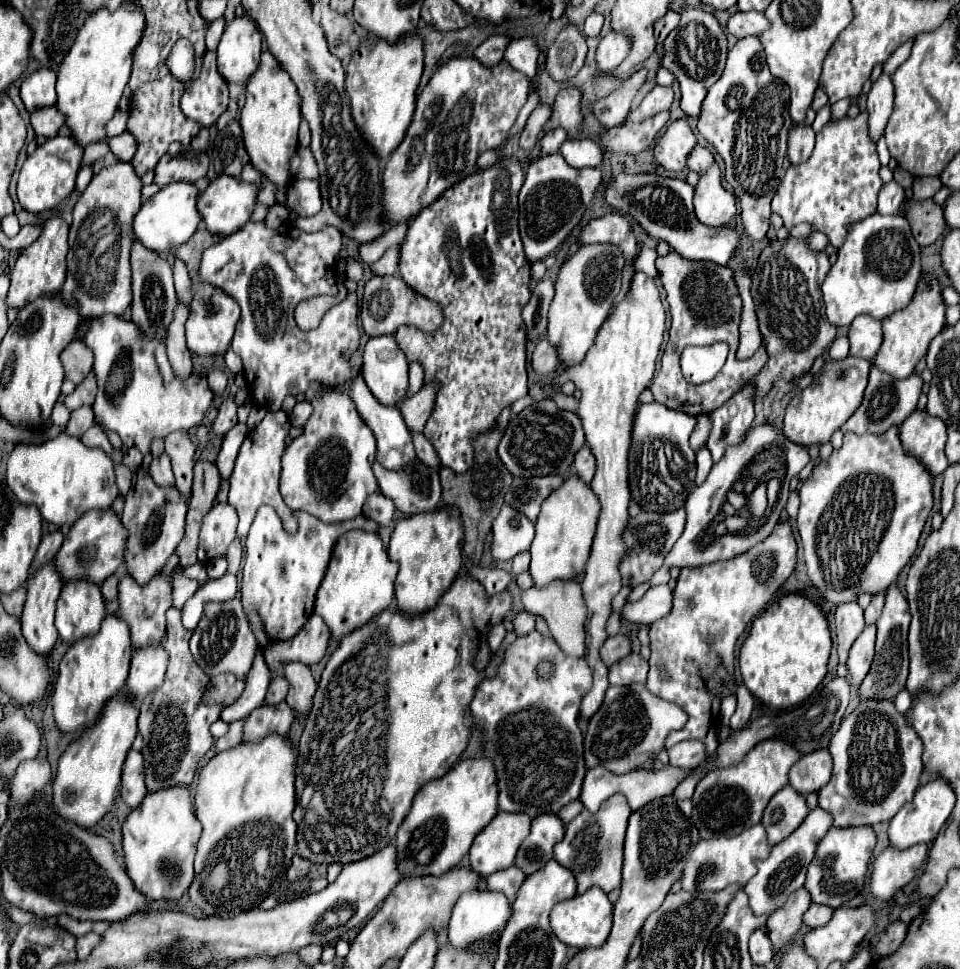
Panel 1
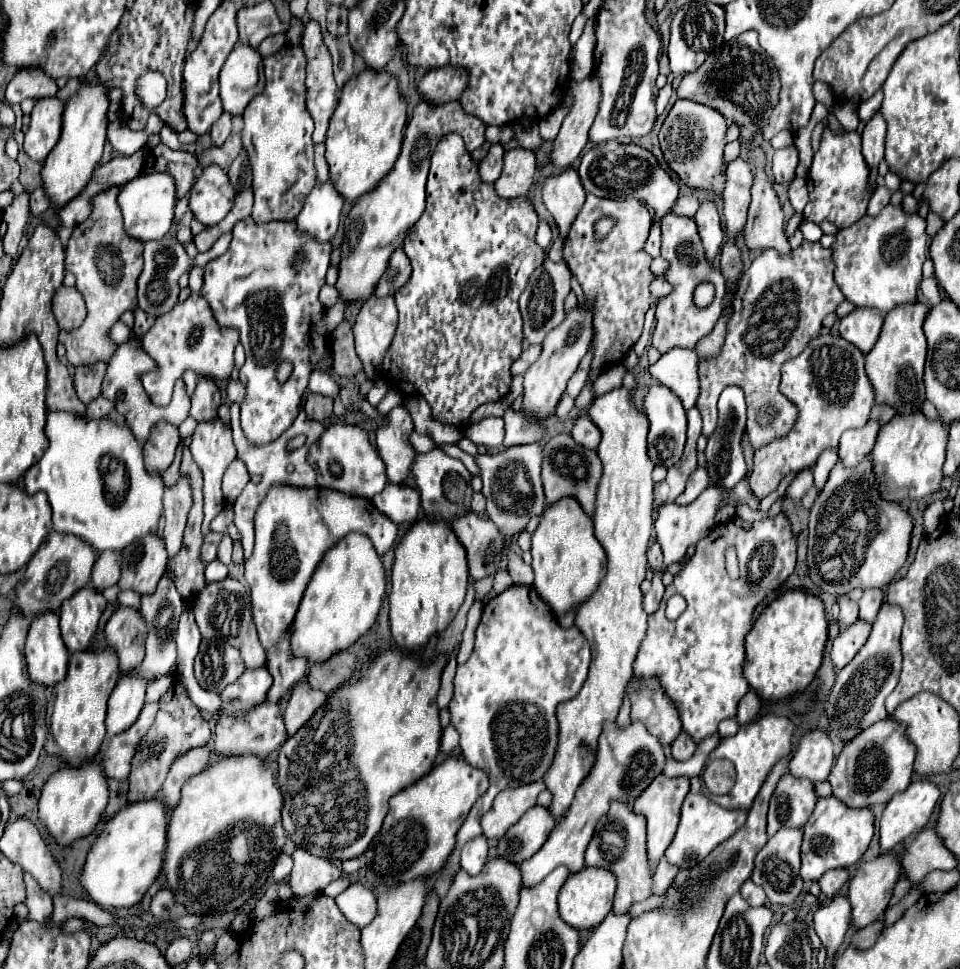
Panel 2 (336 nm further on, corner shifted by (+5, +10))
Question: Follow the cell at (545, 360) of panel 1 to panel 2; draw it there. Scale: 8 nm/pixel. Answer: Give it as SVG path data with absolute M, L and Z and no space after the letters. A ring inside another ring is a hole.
M530 345L526 351L522 351L522 355L512 363L512 375L522 375L540 357L540 351L540 345Z

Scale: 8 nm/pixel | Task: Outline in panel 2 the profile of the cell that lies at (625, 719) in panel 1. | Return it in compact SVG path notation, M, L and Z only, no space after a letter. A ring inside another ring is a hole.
M632 679L640 687L638 693L628 685L626 693L632 701L632 719L642 721L652 735L656 735L662 747L670 745L682 731L682 723L676 707L662 691L658 679Z

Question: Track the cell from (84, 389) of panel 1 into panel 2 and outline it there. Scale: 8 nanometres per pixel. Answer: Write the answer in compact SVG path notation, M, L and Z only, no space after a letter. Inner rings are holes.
M104 361L92 363L90 367L76 367L74 383L76 383L78 399L88 405L96 397L100 397L104 375L106 375L106 363Z

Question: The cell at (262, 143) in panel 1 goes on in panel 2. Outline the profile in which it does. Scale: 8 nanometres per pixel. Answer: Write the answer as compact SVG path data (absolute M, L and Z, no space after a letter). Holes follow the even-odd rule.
M284 45L278 53L264 59L266 87L244 111L242 145L248 153L252 167L252 189L254 189L254 211L256 223L268 221L292 221L300 213L308 191L316 185L314 171L314 123L306 109L304 89L304 53L300 47Z

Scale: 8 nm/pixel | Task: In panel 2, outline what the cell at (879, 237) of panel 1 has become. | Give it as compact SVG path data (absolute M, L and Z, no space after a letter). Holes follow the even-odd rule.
M886 205L880 215L864 217L838 233L834 249L834 279L848 301L856 307L888 313L898 305L914 303L922 281L928 235L926 221L920 215L908 215L900 205Z

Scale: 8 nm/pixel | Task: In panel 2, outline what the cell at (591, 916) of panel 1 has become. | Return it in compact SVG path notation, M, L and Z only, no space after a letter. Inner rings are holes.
M584 867L578 873L572 873L560 889L558 907L560 917L574 929L592 929L604 921L604 917L612 911L612 901L616 893L616 875L604 867Z

